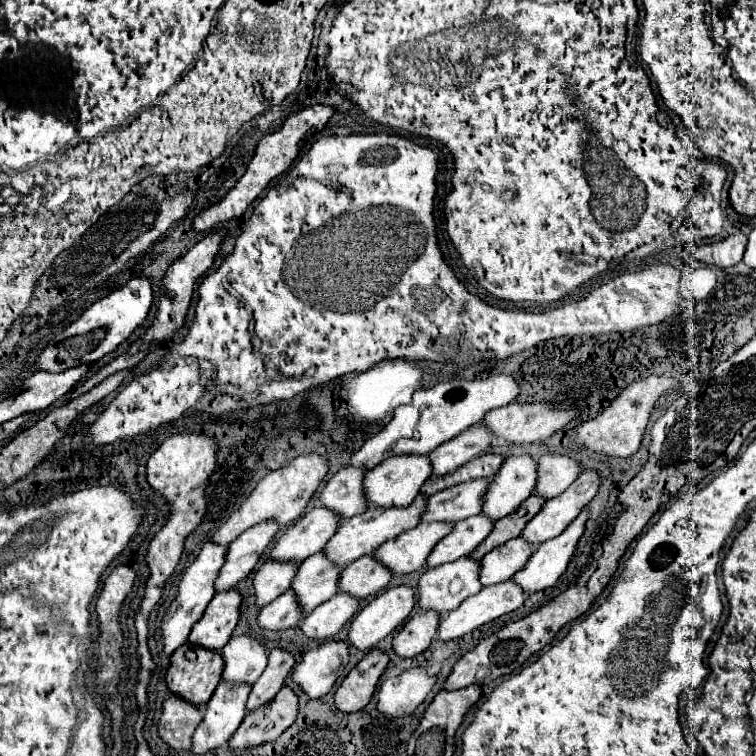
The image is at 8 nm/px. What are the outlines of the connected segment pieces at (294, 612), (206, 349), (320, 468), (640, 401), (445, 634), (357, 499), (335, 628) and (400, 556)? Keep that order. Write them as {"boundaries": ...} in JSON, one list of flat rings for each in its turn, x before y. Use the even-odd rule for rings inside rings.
{"boundaries":[[[289,588,277,600,261,608,257,622,267,630,285,630,297,626,303,618,305,612,301,612,301,606,297,604,297,596,293,596,293,588]],[[351,134,351,136,323,136,313,146,297,160,291,172,283,176,283,180,267,192,267,196,259,202,255,208,245,232,237,238,233,254,225,258,225,262,219,266,217,272,209,274,201,286,199,286,199,302,195,310,195,320,189,328,187,338,173,346,171,352,165,356,161,368,141,374,135,380,131,380,121,394,111,402,111,406,105,408,105,412,97,418,97,422,91,424,87,430,85,444,111,444,115,440,127,440,133,438,139,432,157,428,159,424,173,422,181,416,195,414,195,412,211,412,211,414,221,414,227,410,237,410,237,408,251,408,259,404,267,404,271,400,289,400,295,394,309,390,317,384,325,384,337,376,349,374,349,372,365,372,373,364,387,360,387,358,407,358,407,360,453,360,459,366,467,366,473,362,481,360,491,360,491,358,507,358,515,352,521,352,525,348,531,348,539,342,545,342,549,338,559,338,559,336,599,336,599,334,609,334,609,332,625,332,625,330,635,330,641,326,651,326,659,324,675,310,679,308,681,302,681,292,679,292,679,278,681,270,677,270,671,264,655,264,649,270,635,272,635,274,623,274,617,276,615,280,599,286,593,290,587,298,571,304,563,304,559,308,535,314,535,312,517,312,517,310,503,310,485,304,481,298,471,294,465,284,455,276,447,260,443,258,443,252,437,244,437,234,435,234,435,220,433,220,433,200,437,196,437,170,439,170,439,156,427,148,427,146,417,146,415,142,395,136,395,134],[203,364,211,364,213,368,213,378,211,382,205,380,203,374]],[[301,454,301,456,293,458,287,466,283,466,283,468,279,468,275,472,269,472,257,484,257,488,249,494,249,498,241,504,241,508,237,512,233,512,229,516,229,520,213,534,211,540,217,542,217,544,231,544,247,528,251,528,251,526,255,526,255,524,259,524,263,520,275,518,281,524,289,524,289,522,297,520,303,514,307,502,317,492,319,484,327,476,327,472,329,472,329,460,323,458,321,454]],[[647,376,647,378,635,380,621,392,621,396,617,396,617,400,613,400,609,408,605,408,597,418,579,424,571,436,579,444,583,444,589,452,601,452,601,454,623,456,623,458,633,456,641,446,655,402,659,400,659,396,667,394,667,390,675,390,675,388,679,388,679,382,675,378]],[[509,582,495,586,485,586,479,594,469,596,457,610,451,610,439,624,441,640,455,640,475,630,481,624,487,624,507,612,517,610,525,602,525,592]],[[347,466,339,470,321,490,319,500,325,508,337,512,341,520,349,520,349,516,357,516,357,512,365,512,365,488,361,488,361,480,365,472,361,468]],[[339,592,331,600,317,606,299,626,309,638,325,640,335,636,359,610,359,600,353,600,353,596,345,596,345,592]],[[419,524,401,536,385,542,375,550,377,560,381,560,395,574,409,574,425,568,433,544,445,538,453,530,453,524]]]}

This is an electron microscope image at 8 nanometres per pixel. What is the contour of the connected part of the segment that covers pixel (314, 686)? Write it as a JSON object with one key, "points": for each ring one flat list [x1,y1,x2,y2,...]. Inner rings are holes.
{"points":[[327,640,309,650,293,668,291,678,309,698,325,696,349,664,349,644,341,640]]}

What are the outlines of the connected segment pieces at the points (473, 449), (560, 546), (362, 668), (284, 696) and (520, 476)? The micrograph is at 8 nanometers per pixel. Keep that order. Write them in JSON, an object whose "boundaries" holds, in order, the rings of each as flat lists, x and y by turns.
{"boundaries":[[[475,424,469,430,455,436,453,440,441,444,437,450,429,454,433,464,433,476,449,474,465,462,469,462,471,458,481,456,491,446,493,438,493,432,489,432,485,424]],[[585,508,567,528,561,536,551,538,543,542,523,570,519,570,513,580,525,590,525,592,537,592,545,590,549,586,555,586,557,580,567,570,577,544,585,532,585,524,589,518,589,508]],[[373,648,367,652,367,656,347,674,347,678,341,682,339,690,335,692,335,706,341,712,359,712,363,710,375,692,375,686,385,672,389,664,389,656]],[[289,686,281,688,269,704,263,704,261,708,247,712,241,726,229,740,229,746,245,748,277,740,295,722,297,710,299,710,297,692]],[[529,454,507,458,483,498,483,514,501,520,501,516,515,512,533,494,535,486,537,460]]]}

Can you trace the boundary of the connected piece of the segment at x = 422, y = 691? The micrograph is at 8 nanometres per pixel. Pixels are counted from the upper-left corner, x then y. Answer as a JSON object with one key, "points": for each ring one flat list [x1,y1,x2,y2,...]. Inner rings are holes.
{"points":[[409,668,399,676,387,678,381,684,381,690,377,694,377,708,387,716,407,716,427,698,435,682,437,676,429,674,427,668]]}

